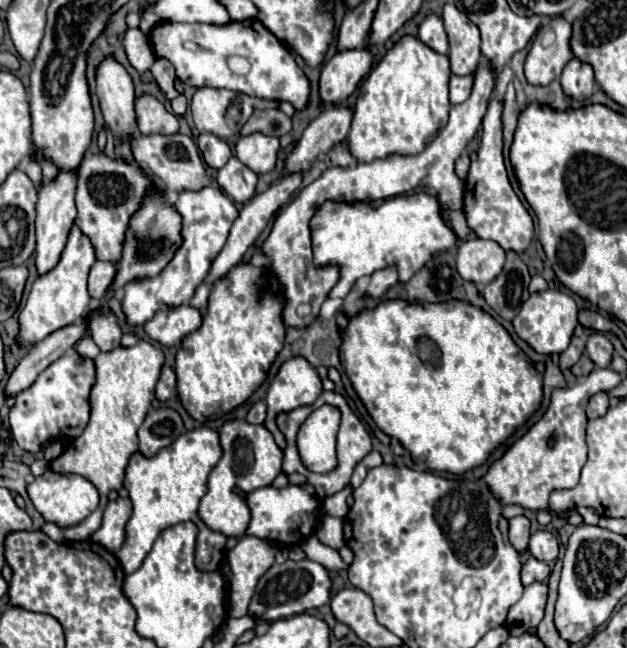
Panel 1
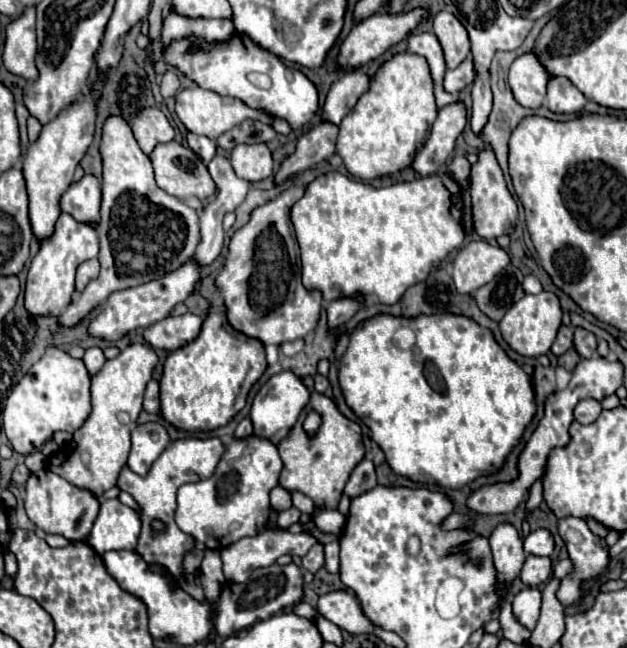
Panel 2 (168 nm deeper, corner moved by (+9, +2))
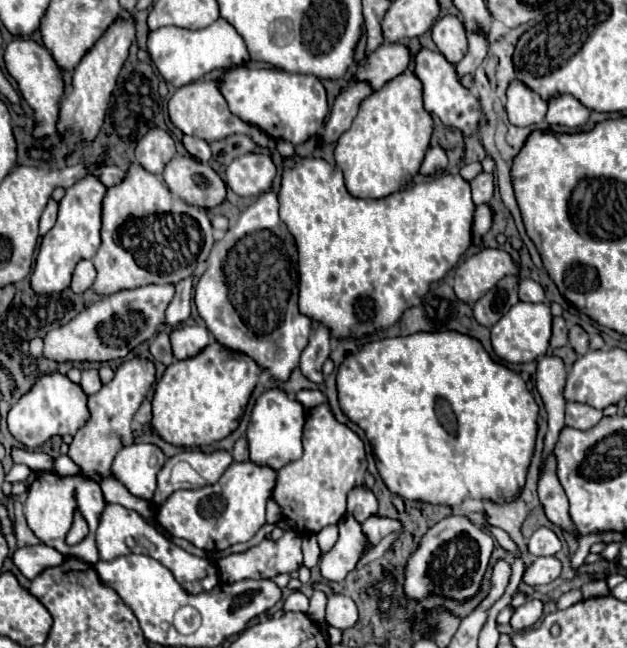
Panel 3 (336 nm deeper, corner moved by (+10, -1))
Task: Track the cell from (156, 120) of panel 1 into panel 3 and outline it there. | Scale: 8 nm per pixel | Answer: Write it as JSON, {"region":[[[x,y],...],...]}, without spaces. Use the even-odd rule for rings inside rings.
{"region":[[[152,127],[136,145],[136,161],[150,173],[160,175],[164,165],[176,155],[174,139],[160,127]]]}

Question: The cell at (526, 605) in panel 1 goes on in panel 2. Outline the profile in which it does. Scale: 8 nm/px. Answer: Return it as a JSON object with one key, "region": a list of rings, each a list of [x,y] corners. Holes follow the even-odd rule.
{"region":[[[537,588],[521,590],[513,600],[513,616],[517,622],[521,622],[525,628],[533,630],[539,620],[541,610],[541,592]]]}

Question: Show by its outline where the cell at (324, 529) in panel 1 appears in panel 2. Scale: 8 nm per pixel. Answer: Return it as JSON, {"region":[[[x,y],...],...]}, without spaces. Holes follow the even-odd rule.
{"region":[[[267,528],[263,534],[259,536],[253,536],[253,538],[241,538],[239,542],[227,546],[221,550],[221,560],[223,560],[223,574],[227,578],[227,582],[245,582],[251,572],[255,568],[265,568],[265,566],[271,566],[275,564],[275,560],[283,554],[289,554],[289,556],[299,556],[303,558],[309,548],[315,544],[317,540],[311,536],[311,534],[291,534],[289,530],[281,530],[281,528]]]}

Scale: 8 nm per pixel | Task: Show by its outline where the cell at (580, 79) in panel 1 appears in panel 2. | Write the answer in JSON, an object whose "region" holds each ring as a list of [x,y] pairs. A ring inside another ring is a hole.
{"region":[[[551,78],[547,86],[545,106],[557,114],[579,114],[587,98],[567,80],[567,78]]]}

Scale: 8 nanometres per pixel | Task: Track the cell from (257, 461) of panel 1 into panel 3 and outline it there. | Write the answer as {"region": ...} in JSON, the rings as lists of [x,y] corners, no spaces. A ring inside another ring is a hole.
{"region":[[[234,461],[218,483],[200,489],[180,489],[172,493],[166,503],[156,509],[156,519],[180,539],[190,541],[198,549],[208,553],[224,551],[230,545],[250,541],[260,527],[266,525],[266,501],[276,487],[278,471],[270,465],[258,465],[254,461]]]}

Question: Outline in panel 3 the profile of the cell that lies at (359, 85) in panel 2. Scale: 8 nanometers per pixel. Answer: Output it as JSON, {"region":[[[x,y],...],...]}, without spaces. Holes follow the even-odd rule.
{"region":[[[382,43],[374,53],[368,53],[358,65],[352,75],[354,81],[364,81],[378,91],[386,81],[400,75],[410,61],[410,53],[404,45],[398,43]]]}

